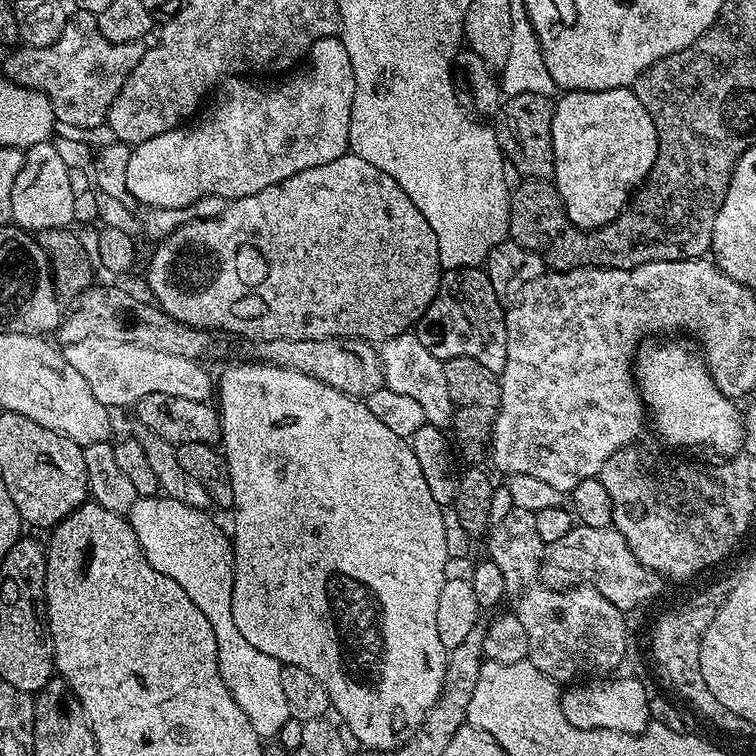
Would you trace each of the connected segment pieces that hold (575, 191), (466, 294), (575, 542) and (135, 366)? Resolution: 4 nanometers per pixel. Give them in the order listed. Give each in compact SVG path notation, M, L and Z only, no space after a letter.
M606 86L600 92L564 92L553 103L552 106L552 175L551 179L556 185L556 193L560 196L560 201L564 207L565 214L570 218L570 222L576 228L585 230L590 228L601 228L606 226L618 215L618 213L628 205L633 192L644 183L648 177L648 172L654 166L656 155L658 154L658 134L650 114L646 114L646 106L638 102L638 98L632 93L628 86Z
M483 267L450 268L439 277L436 293L414 325L420 344L446 361L465 356L474 358L487 372L499 374L506 366L505 305L495 294Z
M577 523L570 534L558 538L558 542L547 545L540 562L539 579L557 590L588 584L625 614L658 595L660 588L656 583L662 580L657 572L649 572L638 558L634 558L634 552L626 546L626 538L622 538L618 529L595 528L581 523Z
M82 338L82 342L74 342L63 349L66 362L86 378L86 386L94 390L94 398L102 402L109 410L134 406L146 394L170 394L174 398L190 398L191 400L211 401L214 396L214 376L207 372L205 365L199 360L178 358L178 354L162 354L158 350L150 350L146 346L134 346L130 342L106 342L106 338Z

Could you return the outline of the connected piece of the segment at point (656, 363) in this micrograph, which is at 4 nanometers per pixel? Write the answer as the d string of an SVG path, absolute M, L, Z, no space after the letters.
M680 344L641 347L634 360L634 380L650 413L650 424L652 420L662 439L672 444L713 444L718 451L728 452L724 454L741 451L744 442L741 409L736 409L737 405L718 390L707 364L697 353L695 356Z

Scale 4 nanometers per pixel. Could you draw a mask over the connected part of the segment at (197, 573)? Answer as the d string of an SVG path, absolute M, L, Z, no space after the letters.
M157 494L137 498L126 514L126 519L150 566L154 566L158 574L174 578L174 582L178 582L178 586L186 590L190 602L194 602L194 606L198 606L198 610L206 614L206 622L210 622L216 635L218 670L234 702L238 702L242 714L250 718L250 726L254 726L254 730L262 738L276 738L283 730L284 723L289 723L290 720L286 694L282 691L282 665L279 660L270 658L270 654L254 650L254 646L250 646L250 642L242 638L238 626L234 626L232 541L229 533L225 529L223 532L208 514L203 508L191 508L166 495Z

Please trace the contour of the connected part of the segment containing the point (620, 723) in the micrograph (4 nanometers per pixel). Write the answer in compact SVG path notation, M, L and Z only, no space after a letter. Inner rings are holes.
M613 675L611 678L592 678L565 687L560 694L560 709L570 726L582 730L609 728L615 732L639 734L650 723L648 699L650 692L640 680L632 676ZM568 688L568 689L567 689Z

